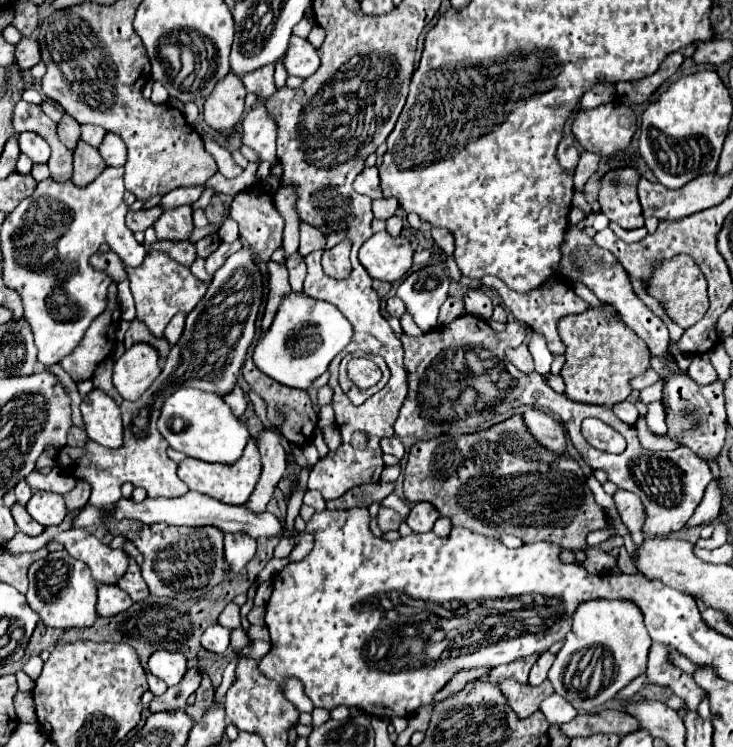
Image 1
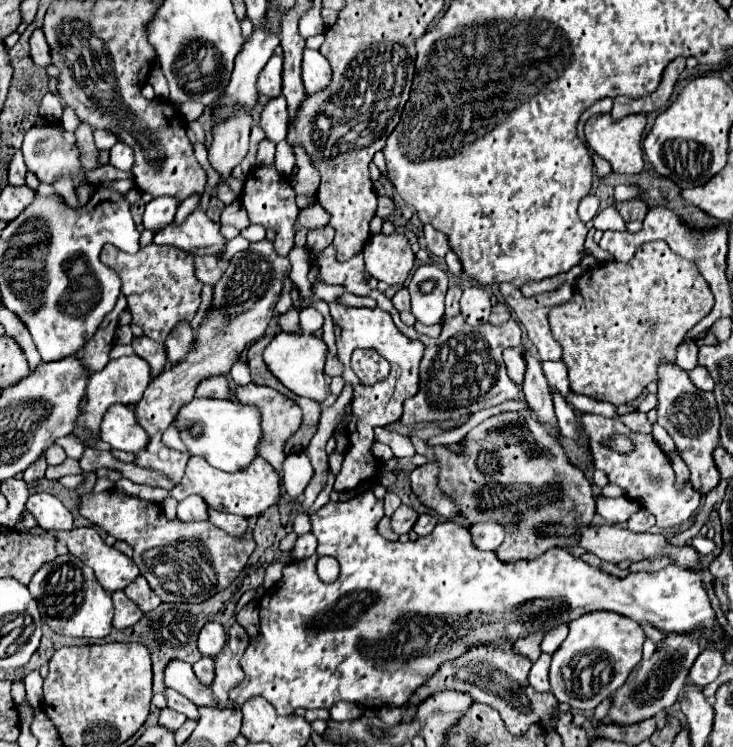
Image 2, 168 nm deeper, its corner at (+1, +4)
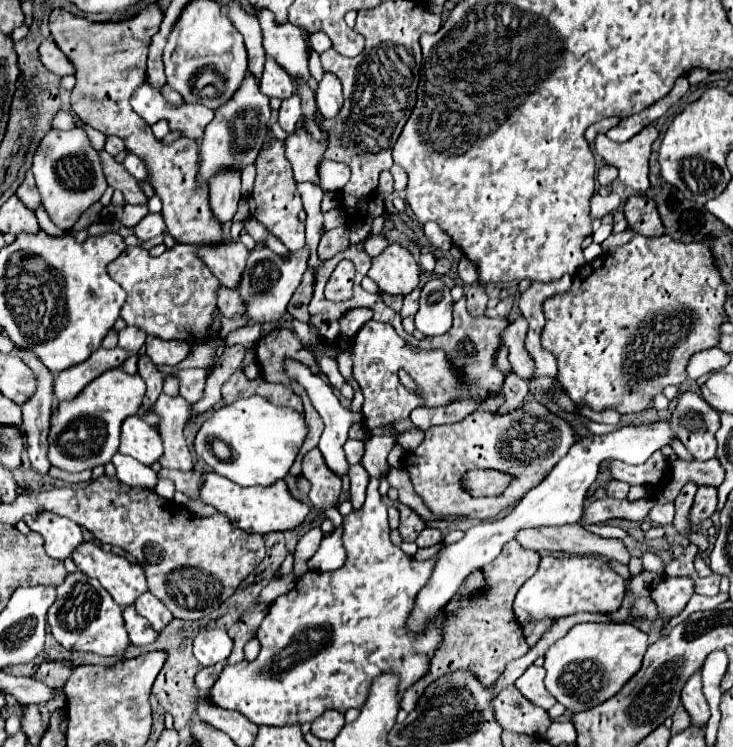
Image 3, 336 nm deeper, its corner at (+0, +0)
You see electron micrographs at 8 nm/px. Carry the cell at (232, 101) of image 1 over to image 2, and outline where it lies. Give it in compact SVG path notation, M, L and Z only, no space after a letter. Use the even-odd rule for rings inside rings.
M237 110L233 118L213 126L213 144L209 148L209 162L225 182L233 168L241 164L249 150L249 132L253 120L247 110Z

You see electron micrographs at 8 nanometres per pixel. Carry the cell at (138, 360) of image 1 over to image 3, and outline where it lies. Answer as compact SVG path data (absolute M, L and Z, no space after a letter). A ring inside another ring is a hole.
M112 368L92 380L78 398L60 402L58 412L50 420L50 450L48 458L52 466L66 472L82 472L100 464L108 464L118 450L120 424L124 418L136 414L142 406L146 384L140 374L126 374L120 368Z

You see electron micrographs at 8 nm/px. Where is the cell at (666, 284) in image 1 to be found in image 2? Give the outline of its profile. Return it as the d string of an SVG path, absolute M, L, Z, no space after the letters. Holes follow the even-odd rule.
M647 242L639 246L627 264L601 262L597 268L581 274L573 284L573 300L549 310L549 326L553 338L563 348L563 362L569 368L571 390L619 406L633 402L643 394L649 382L659 380L659 364L675 364L679 344L685 342L687 332L697 326L711 308L713 294L707 280L699 274L697 264L675 254L665 242Z

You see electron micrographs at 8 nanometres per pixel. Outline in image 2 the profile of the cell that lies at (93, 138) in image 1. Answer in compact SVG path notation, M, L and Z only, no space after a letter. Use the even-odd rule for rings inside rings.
M95 130L95 144L99 150L111 150L117 144L117 136L113 136L113 132L107 130Z

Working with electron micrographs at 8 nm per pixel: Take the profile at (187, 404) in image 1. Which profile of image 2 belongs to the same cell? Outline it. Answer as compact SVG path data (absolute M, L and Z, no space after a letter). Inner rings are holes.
M193 398L191 404L181 408L175 424L181 430L181 440L189 454L205 458L211 466L223 472L239 472L247 468L257 458L257 446L263 438L259 408L237 400Z

